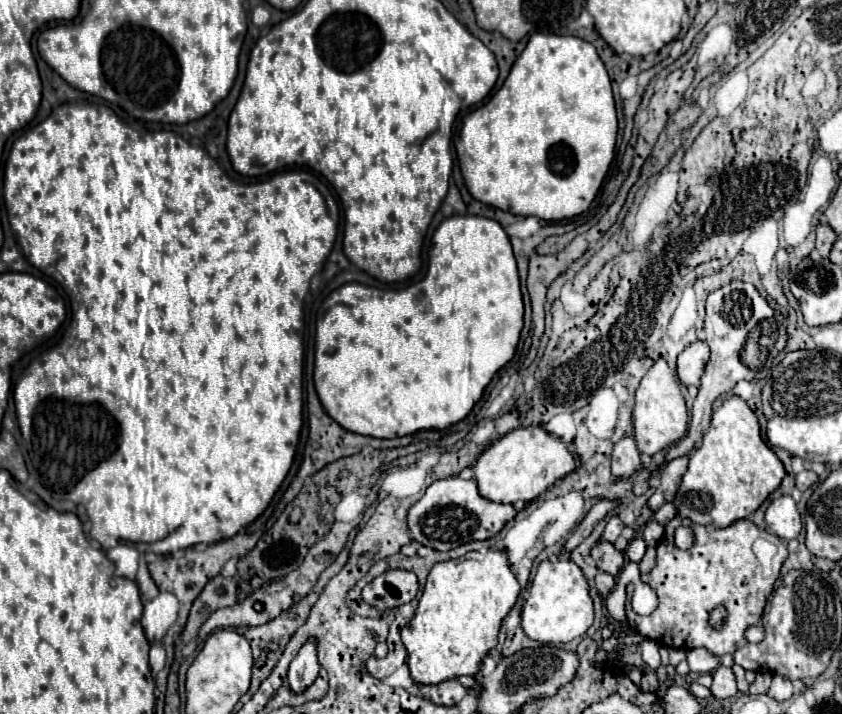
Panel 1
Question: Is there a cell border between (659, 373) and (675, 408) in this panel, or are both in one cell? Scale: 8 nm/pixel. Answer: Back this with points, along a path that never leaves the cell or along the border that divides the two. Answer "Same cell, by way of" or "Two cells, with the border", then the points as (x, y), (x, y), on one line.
Same cell, by way of (659, 393)

